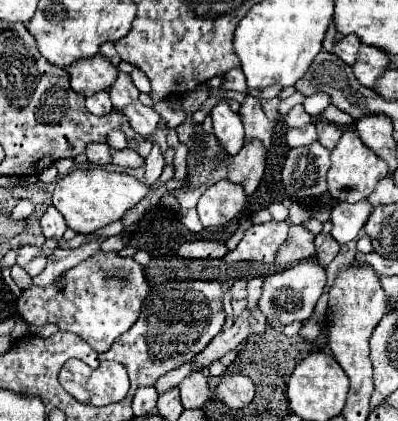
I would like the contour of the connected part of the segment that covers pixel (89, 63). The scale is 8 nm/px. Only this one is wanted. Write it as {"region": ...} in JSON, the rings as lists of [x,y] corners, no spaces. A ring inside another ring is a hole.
{"region":[[[95,54],[93,58],[69,66],[67,74],[71,76],[71,88],[87,98],[97,92],[107,92],[115,84],[119,70],[107,58]]]}

